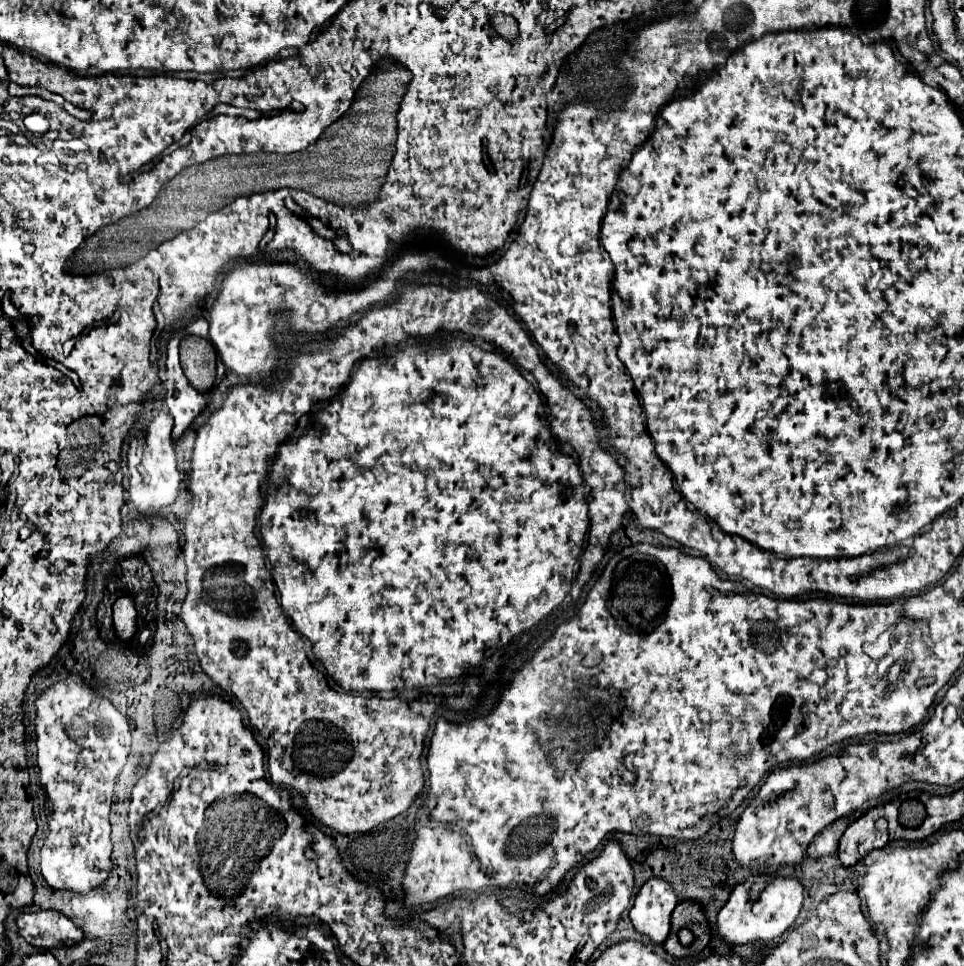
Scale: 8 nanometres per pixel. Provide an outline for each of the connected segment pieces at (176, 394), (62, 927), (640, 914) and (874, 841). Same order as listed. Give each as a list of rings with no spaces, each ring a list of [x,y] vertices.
[[[196,316],[194,322],[184,326],[182,330],[174,332],[174,336],[168,340],[168,358],[166,358],[166,404],[170,414],[174,416],[174,440],[180,438],[192,424],[192,420],[202,412],[206,406],[206,394],[198,392],[188,378],[184,376],[178,360],[178,344],[184,334],[204,334],[206,320],[202,316]]]
[[[54,910],[24,912],[16,918],[16,926],[18,926],[18,934],[22,934],[22,938],[28,944],[40,948],[42,948],[42,934],[52,934],[46,936],[44,940],[58,940],[60,944],[82,940],[82,930],[76,928],[70,918]]]
[[[652,878],[636,894],[630,910],[634,928],[654,942],[664,942],[670,932],[670,914],[678,904],[678,896],[668,880]]]
[[[884,806],[870,808],[864,816],[854,820],[840,838],[840,860],[844,866],[856,864],[870,850],[884,846],[884,834],[876,828],[876,820],[884,818]]]

